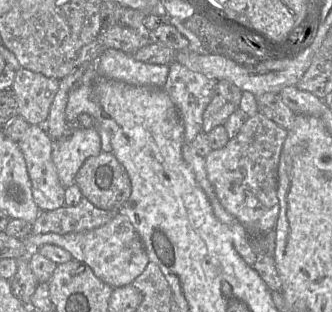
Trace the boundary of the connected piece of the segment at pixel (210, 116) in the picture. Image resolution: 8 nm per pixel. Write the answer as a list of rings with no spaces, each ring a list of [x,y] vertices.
[[[218,80],[210,103],[203,113],[202,131],[209,133],[218,125],[224,125],[229,116],[239,108],[242,90],[229,80]]]

